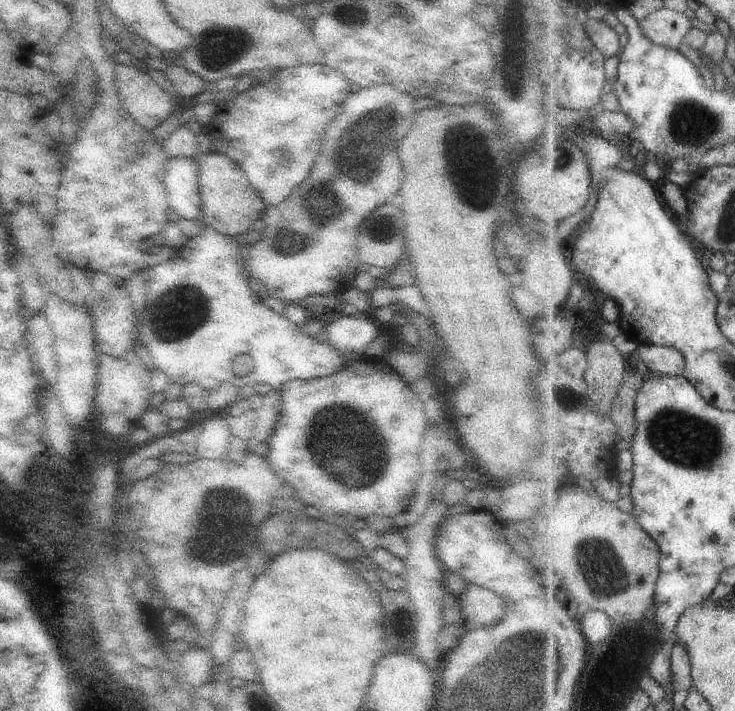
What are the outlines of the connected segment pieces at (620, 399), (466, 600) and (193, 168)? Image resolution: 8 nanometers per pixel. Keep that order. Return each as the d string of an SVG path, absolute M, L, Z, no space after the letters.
M639 372L635 374L628 373L623 380L618 396L611 410L611 417L619 426L620 434L628 442L633 443L633 438L637 433L637 396L642 386L647 381L645 375Z
M468 582L460 599L466 630L498 624L505 615L505 602L488 587Z
M170 157L165 174L169 204L185 219L203 218L197 157Z

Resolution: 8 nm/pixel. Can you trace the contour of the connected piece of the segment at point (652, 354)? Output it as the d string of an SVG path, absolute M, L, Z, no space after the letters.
M641 343L634 354L638 359L644 359L650 368L650 374L682 376L687 369L686 355L667 345Z

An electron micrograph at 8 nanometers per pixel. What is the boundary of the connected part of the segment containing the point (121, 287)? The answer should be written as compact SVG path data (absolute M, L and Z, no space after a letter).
M93 274L85 299L93 318L98 350L111 357L124 358L133 350L138 335L135 312L125 282L107 274Z

